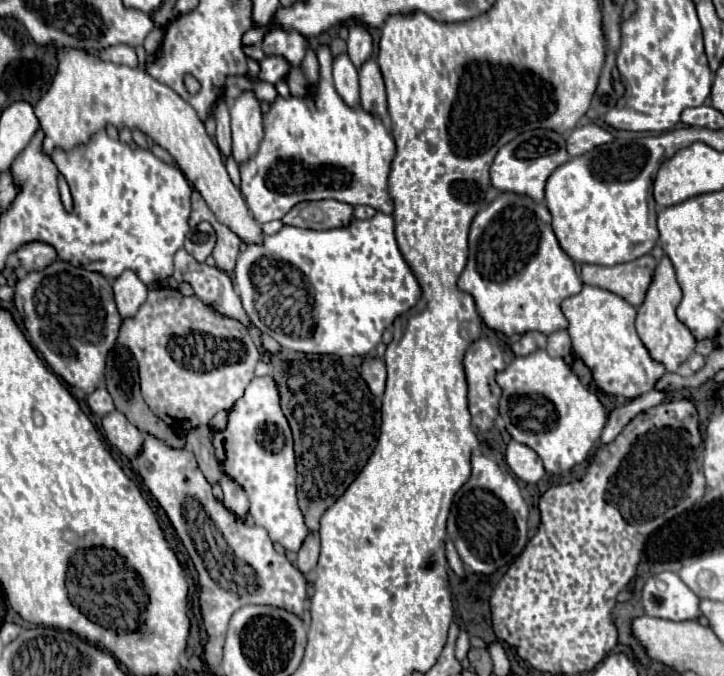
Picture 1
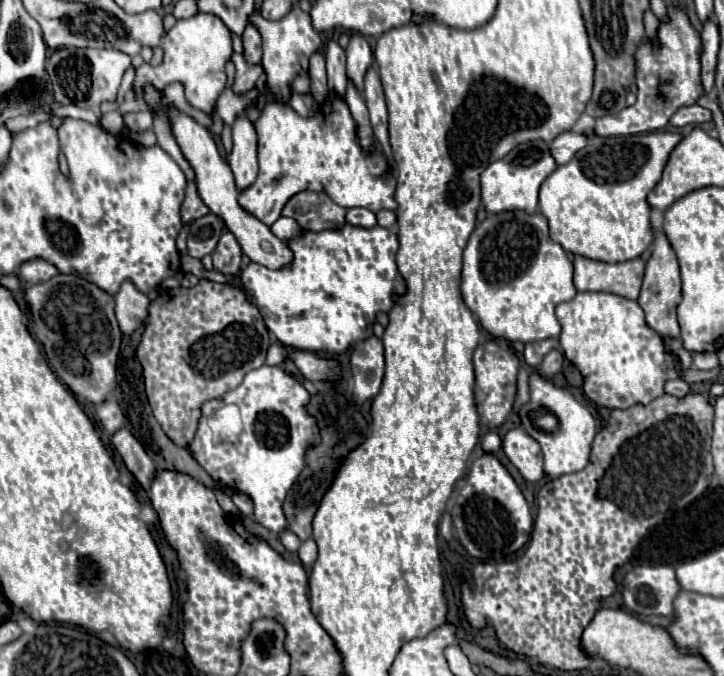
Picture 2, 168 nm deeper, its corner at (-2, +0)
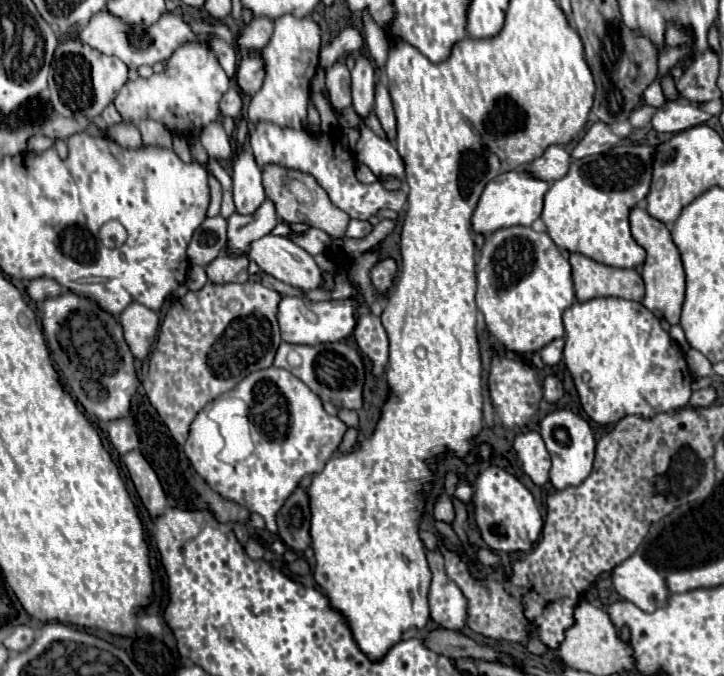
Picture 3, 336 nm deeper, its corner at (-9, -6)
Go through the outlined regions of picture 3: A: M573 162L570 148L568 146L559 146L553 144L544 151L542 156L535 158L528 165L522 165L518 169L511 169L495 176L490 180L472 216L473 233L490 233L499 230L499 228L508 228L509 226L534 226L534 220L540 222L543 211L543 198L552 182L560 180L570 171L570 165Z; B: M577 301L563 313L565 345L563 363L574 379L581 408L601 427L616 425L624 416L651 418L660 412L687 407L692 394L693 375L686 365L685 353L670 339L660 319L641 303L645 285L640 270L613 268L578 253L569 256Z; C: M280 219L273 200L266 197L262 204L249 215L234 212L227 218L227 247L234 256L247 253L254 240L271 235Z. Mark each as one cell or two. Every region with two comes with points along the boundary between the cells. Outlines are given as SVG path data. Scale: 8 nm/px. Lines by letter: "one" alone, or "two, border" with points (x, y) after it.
A: two, border (524, 166), (537, 175), (549, 184)
B: two, border (577, 301), (584, 301), (599, 296), (616, 296), (640, 303)
C: one

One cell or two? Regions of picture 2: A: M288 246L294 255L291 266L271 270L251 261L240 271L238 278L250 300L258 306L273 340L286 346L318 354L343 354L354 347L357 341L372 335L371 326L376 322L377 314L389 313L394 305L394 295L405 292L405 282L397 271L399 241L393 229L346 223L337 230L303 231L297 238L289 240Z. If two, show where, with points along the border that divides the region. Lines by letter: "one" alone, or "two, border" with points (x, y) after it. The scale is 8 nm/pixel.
A: one

